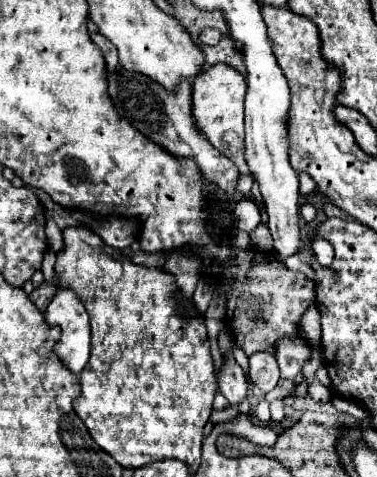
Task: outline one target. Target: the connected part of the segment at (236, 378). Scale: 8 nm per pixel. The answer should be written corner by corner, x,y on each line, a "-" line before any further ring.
231,353
223,357
223,367
219,373
219,391
227,397
231,405
239,405
241,401
247,399
249,393
249,383

